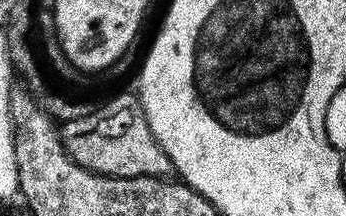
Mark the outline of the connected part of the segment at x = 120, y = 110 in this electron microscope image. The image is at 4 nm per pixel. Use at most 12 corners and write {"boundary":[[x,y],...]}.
{"boundary":[[134,93],[62,123],[70,158],[110,178],[167,178]]}

